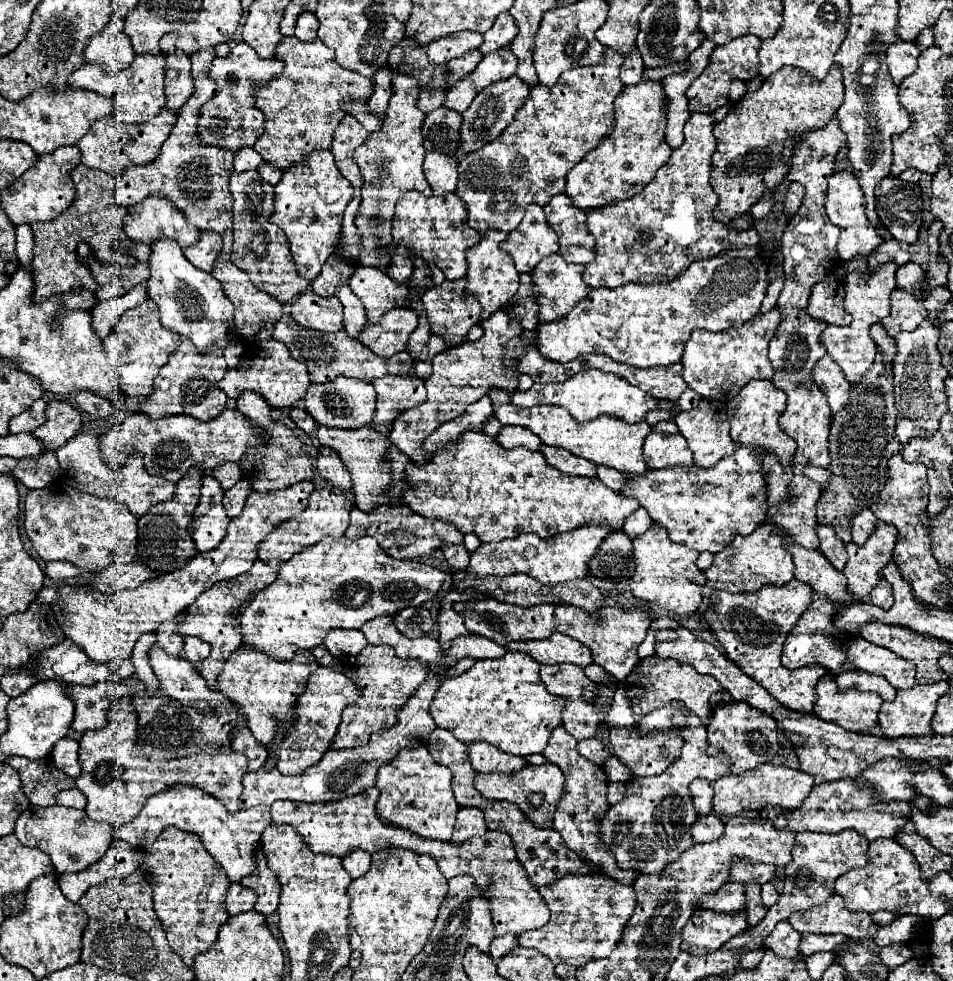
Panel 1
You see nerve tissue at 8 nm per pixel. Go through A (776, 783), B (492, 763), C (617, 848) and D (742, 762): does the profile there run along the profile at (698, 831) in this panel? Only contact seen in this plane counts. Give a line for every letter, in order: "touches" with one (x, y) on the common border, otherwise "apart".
A: touches (718, 815)
B: apart
C: touches (690, 830)
D: apart

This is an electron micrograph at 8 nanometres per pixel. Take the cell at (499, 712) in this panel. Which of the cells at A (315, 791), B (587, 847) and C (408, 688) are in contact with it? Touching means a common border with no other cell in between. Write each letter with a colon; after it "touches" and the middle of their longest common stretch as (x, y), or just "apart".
A: touches (431, 703)
B: touches (549, 737)
C: apart

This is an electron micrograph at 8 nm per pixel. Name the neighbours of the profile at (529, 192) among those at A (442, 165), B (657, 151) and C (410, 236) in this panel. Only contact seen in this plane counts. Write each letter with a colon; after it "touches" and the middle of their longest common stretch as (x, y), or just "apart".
A: touches (458, 176)
B: touches (600, 140)
C: touches (467, 214)

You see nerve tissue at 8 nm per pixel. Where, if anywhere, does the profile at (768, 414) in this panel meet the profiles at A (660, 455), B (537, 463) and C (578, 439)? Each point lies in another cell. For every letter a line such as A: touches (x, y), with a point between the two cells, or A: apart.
A: touches (670, 465)
B: touches (630, 497)
C: touches (636, 474)

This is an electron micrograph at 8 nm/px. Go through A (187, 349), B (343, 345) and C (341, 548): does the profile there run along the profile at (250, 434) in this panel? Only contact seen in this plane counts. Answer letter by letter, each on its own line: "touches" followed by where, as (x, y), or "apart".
A: touches (180, 414)
B: apart
C: apart

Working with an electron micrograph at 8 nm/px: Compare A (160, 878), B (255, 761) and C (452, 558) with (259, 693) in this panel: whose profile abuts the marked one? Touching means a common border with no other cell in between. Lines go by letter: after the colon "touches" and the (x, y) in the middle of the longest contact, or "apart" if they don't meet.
A: apart
B: touches (256, 737)
C: apart

